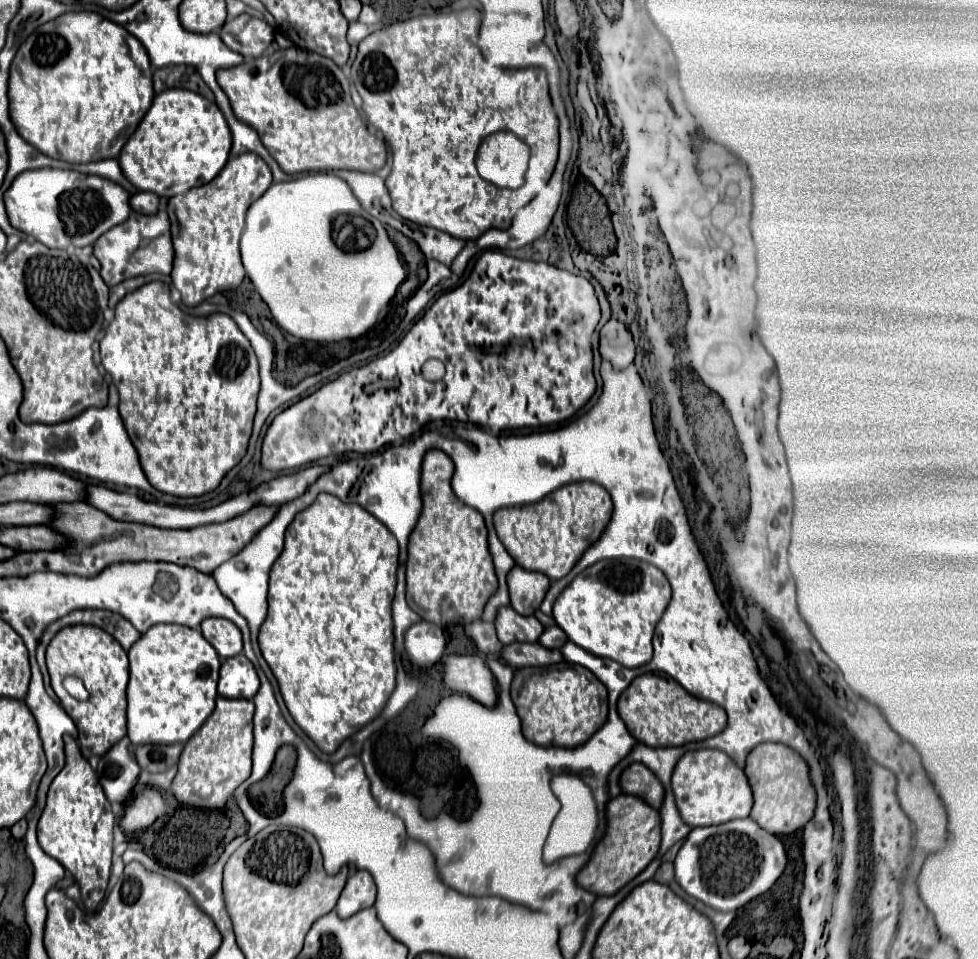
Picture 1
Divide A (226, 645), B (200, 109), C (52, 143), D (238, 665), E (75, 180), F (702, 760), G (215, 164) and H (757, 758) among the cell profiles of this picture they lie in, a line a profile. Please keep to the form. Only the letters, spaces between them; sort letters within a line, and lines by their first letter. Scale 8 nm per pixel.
A
B G
C
D
E
F
H

